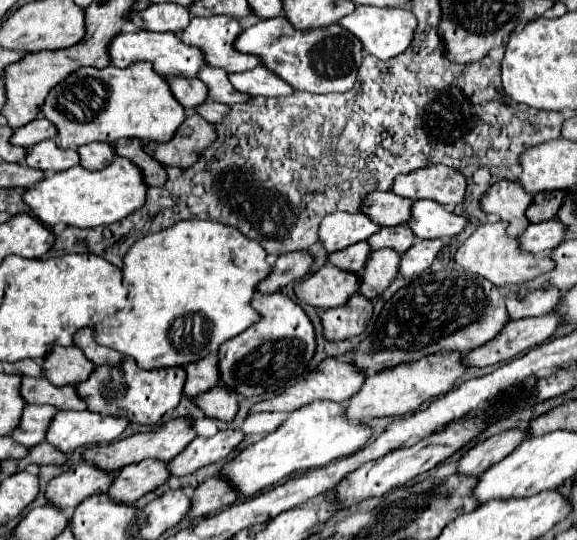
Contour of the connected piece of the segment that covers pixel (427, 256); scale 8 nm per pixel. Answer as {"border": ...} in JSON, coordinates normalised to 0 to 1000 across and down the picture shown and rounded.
{"border":[[[718,446],[718,454],[697,472],[690,506],[697,513],[718,513],[738,502],[773,446]]]}

